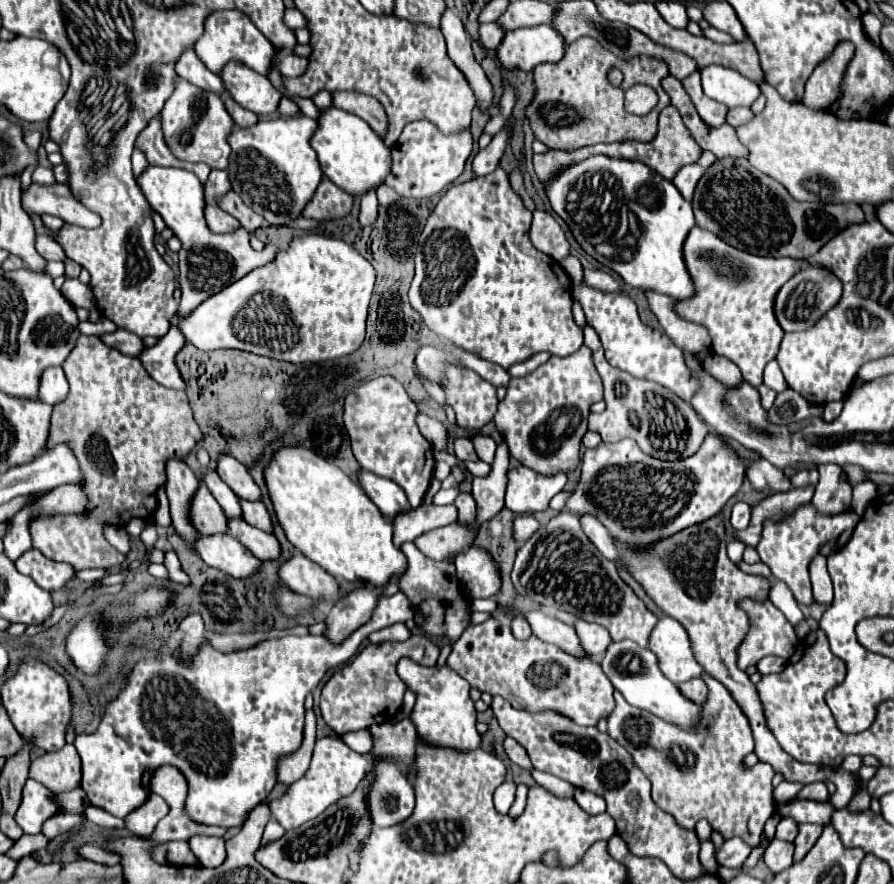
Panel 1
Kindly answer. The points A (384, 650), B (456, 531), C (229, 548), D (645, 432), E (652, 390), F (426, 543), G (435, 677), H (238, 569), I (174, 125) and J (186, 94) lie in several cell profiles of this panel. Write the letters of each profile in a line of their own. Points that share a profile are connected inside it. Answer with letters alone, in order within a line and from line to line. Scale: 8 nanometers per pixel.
A
B F
C H
D E
G
I J

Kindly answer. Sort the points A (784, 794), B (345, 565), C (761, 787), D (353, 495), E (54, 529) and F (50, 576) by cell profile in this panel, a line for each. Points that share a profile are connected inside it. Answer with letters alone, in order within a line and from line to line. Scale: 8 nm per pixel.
A
B D
C
E
F

